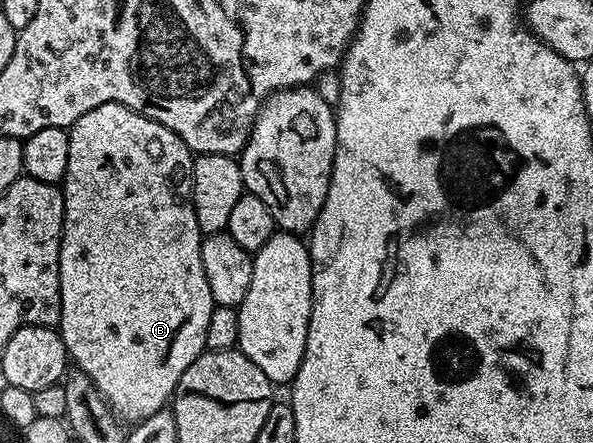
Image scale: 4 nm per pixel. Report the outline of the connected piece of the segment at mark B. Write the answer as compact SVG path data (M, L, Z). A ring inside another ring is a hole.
M101 103L101 107L93 107L93 111L85 111L85 115L81 115L81 119L77 119L77 123L71 126L69 130L69 167L65 171L61 188L63 191L63 238L61 239L61 247L59 248L59 286L61 287L61 315L57 332L63 338L65 347L67 348L67 356L73 362L74 368L81 370L85 375L89 375L89 379L97 387L97 391L110 405L112 413L124 422L138 423L149 415L153 415L159 409L164 408L175 395L175 388L181 379L181 375L185 375L185 371L189 371L192 362L196 361L200 355L207 349L207 340L205 339L205 331L209 331L209 315L213 315L215 310L215 300L213 299L213 291L209 291L209 279L205 279L205 263L201 263L201 247L203 246L204 234L199 231L197 223L197 215L195 214L195 205L191 202L191 167L193 164L193 154L191 148L186 145L173 131L169 131L169 127L161 127L161 123L157 123L153 119L149 119L145 115L141 115L137 111L133 111L129 107L125 107L121 103Z

